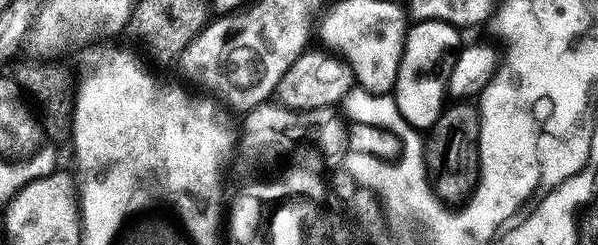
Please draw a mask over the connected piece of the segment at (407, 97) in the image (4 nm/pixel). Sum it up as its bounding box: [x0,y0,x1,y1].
[394,20,461,128]

